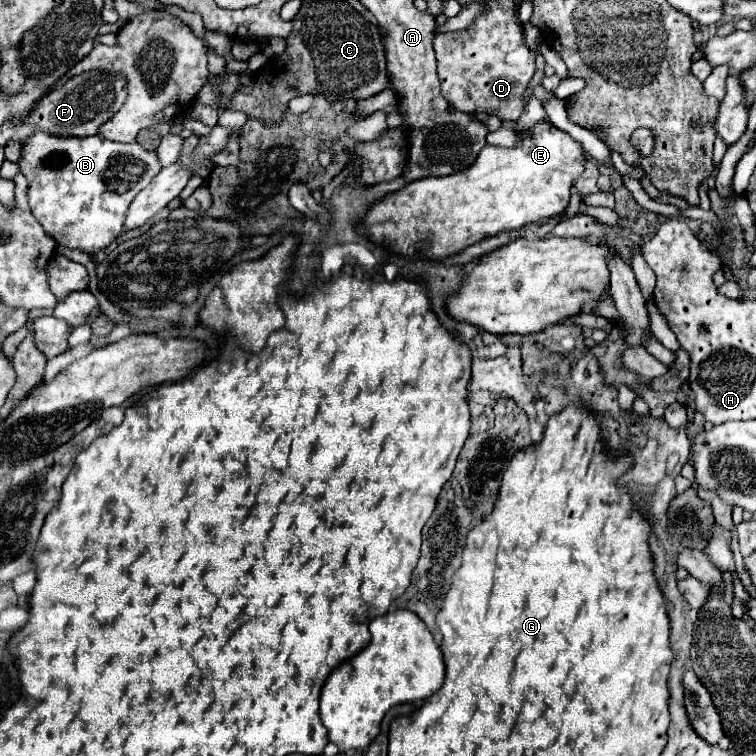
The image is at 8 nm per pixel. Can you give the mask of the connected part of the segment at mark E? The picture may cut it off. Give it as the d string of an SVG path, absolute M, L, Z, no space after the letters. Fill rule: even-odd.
M547 119L535 123L531 131L521 131L521 137L515 147L483 147L477 159L463 171L447 175L447 177L425 177L411 181L401 191L387 195L383 201L375 203L361 227L361 233L375 243L384 243L397 254L406 256L409 245L413 241L425 241L421 245L423 253L429 257L451 257L461 253L463 249L489 239L503 231L521 229L527 223L535 223L547 217L561 215L571 197L571 189L575 181L585 171L585 151L579 141L575 141L569 133L557 129Z

